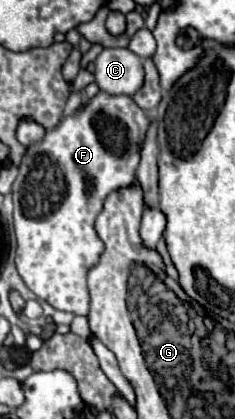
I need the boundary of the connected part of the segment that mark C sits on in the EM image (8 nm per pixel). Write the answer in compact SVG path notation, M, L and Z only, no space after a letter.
M105 48L95 58L95 82L107 94L133 96L143 86L141 58L129 48Z

